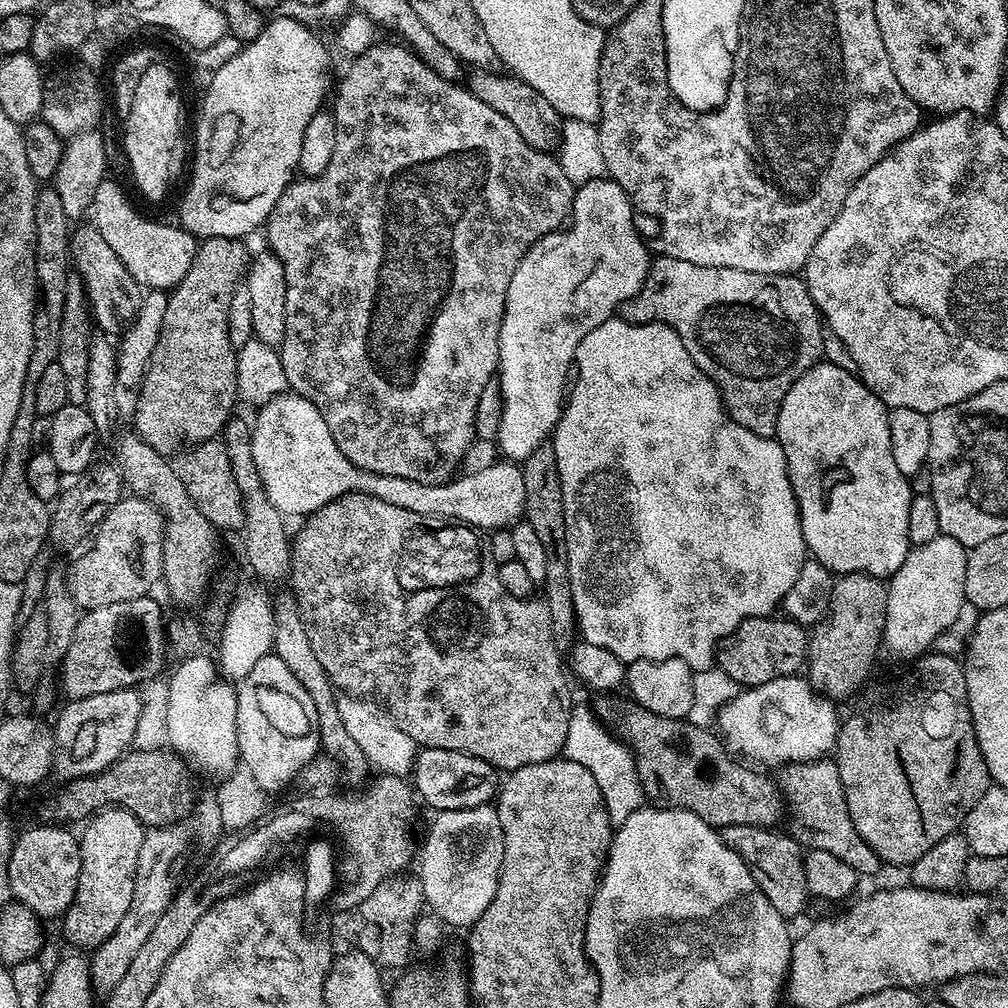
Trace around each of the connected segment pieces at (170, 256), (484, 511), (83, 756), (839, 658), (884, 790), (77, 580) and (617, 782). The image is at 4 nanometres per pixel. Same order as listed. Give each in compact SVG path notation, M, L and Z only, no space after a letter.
M106 178L94 190L90 223L102 234L110 250L122 258L122 266L130 270L130 274L140 283L141 289L171 290L182 278L186 278L186 270L190 270L190 262L194 262L194 254L198 247L197 237L185 228L172 224L159 224L156 220L147 220L140 212L135 212L128 205L128 196L112 181Z
M295 394L275 396L266 402L256 416L256 424L251 425L252 445L254 446L254 466L258 466L258 478L262 478L262 486L266 488L266 498L274 502L279 512L285 517L300 516L307 518L347 492L365 492L374 498L382 498L391 504L402 506L406 510L414 510L423 516L441 516L444 520L455 520L467 524L473 529L508 530L513 524L524 520L526 506L526 485L522 483L522 467L516 462L497 462L494 466L486 466L486 470L478 470L478 474L460 474L442 484L422 484L408 478L394 478L362 470L338 450L338 442L334 442L334 434L330 434L330 426L326 426L326 418L306 398Z
M123 688L110 694L98 694L81 700L68 700L65 708L56 716L52 728L54 755L51 775L57 776L60 782L77 780L83 776L93 776L110 767L125 752L133 747L132 739L140 728L140 696L136 688Z
M846 574L845 576L836 576L833 579L830 590L830 606L820 623L815 625L810 636L806 676L813 688L833 701L841 702L840 700L846 699L847 696L853 695L852 697L855 697L869 683L868 675L871 674L872 667L876 664L876 655L882 652L887 597L888 590L881 577L867 576L866 574Z
M929 651L923 656L915 657L912 664L905 672L884 680L881 684L873 683L863 689L862 695L855 701L856 709L847 717L843 717L840 725L840 735L836 737L834 759L838 766L838 774L842 774L842 790L846 794L846 806L850 810L850 820L854 822L854 830L862 834L862 842L878 854L878 858L885 864L904 864L911 866L930 846L942 842L942 838L959 833L961 831L966 814L974 810L978 798L986 794L986 790L992 784L992 776L988 773L986 758L982 758L982 750L978 746L978 738L974 734L974 722L968 705L968 691L966 690L966 674L963 663L957 657L943 656L941 652Z
M128 494L121 498L117 504L113 504L111 508L104 512L102 522L97 524L94 529L94 535L91 537L88 549L73 562L72 565L67 565L66 575L68 577L68 589L74 598L74 602L81 610L90 608L97 608L98 606L110 606L110 602L130 602L134 598L142 598L149 595L153 590L152 587L158 584L158 581L163 577L164 571L162 570L162 546L164 545L164 516L156 509L149 500L141 500L135 494Z
M584 706L573 707L564 754L567 759L578 762L594 775L613 827L620 827L630 818L634 810L645 805L646 795L638 778L636 759L633 757L631 748L613 733L611 735L604 729L591 710Z

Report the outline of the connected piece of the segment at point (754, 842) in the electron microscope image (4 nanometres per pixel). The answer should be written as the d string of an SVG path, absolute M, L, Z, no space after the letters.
M726 826L722 830L726 846L730 846L746 862L758 890L770 898L774 910L786 918L800 916L810 903L806 874L804 873L804 852L802 845L785 831L758 826Z

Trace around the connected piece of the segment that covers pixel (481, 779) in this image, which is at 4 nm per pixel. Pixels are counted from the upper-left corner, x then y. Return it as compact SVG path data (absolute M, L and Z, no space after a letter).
M430 747L417 753L412 782L423 803L425 801L433 811L445 812L489 803L498 790L496 776L497 771L484 759L474 758L468 752Z

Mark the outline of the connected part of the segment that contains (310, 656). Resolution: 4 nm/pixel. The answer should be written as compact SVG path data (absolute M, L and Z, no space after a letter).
M287 598L281 604L272 604L272 646L274 655L286 662L294 678L306 686L306 694L314 698L314 706L318 714L318 734L320 735L320 746L323 755L332 760L342 773L342 780L348 784L363 785L369 779L370 765L366 754L362 754L358 742L350 738L346 726L342 722L342 714L338 714L336 705L338 694L334 689L332 679L322 670L322 662L314 654L314 646L310 646L310 634L306 634L304 617L300 615L300 607L296 605L295 599Z

